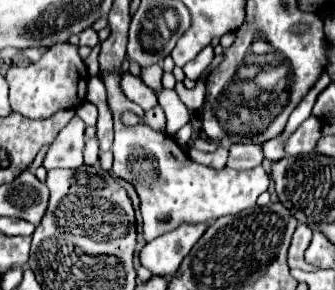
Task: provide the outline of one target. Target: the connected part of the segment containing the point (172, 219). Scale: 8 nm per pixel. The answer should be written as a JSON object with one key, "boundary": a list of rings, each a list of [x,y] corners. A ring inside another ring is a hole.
{"boundary":[[[108,70],[100,74],[108,96],[110,108],[114,112],[114,168],[112,172],[118,178],[124,178],[136,186],[140,196],[140,208],[144,218],[144,238],[146,242],[154,240],[156,236],[174,230],[182,222],[200,222],[200,220],[216,220],[226,214],[238,214],[244,208],[256,206],[256,198],[268,190],[268,174],[262,166],[234,172],[232,168],[212,170],[208,166],[192,162],[184,150],[176,144],[176,140],[164,132],[154,132],[144,124],[126,126],[122,124],[124,112],[134,112],[144,116],[144,110],[130,102],[124,92],[120,90],[122,70]]]}

